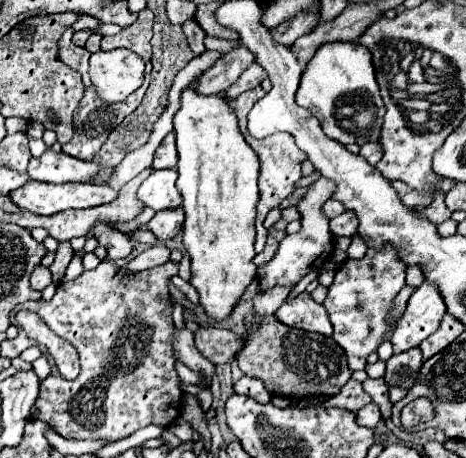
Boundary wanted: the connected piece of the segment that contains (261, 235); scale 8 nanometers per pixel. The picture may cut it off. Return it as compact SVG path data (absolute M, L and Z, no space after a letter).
M275 133L273 137L267 137L267 139L245 137L245 141L257 153L259 163L261 163L261 169L259 169L259 203L257 203L257 241L255 241L255 251L261 253L265 247L265 241L267 241L267 229L263 227L263 219L273 207L277 207L287 195L291 195L295 183L301 179L301 163L307 157L305 157L305 153L301 153L301 149L297 149L293 137L287 133Z

